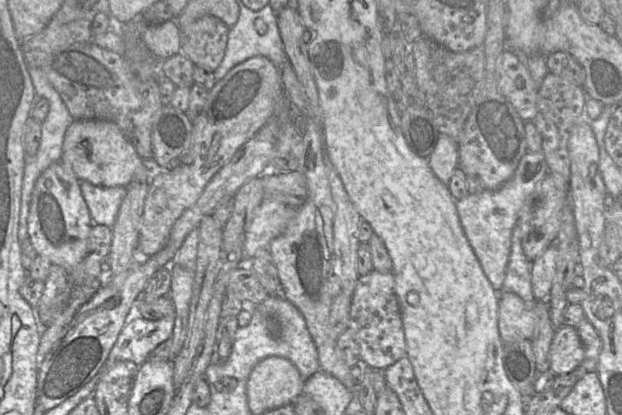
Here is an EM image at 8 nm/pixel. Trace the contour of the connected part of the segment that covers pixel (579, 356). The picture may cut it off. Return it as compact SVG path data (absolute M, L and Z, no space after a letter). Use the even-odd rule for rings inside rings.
M561 326L554 333L550 349L550 371L555 375L568 374L584 359L584 349L576 328Z

